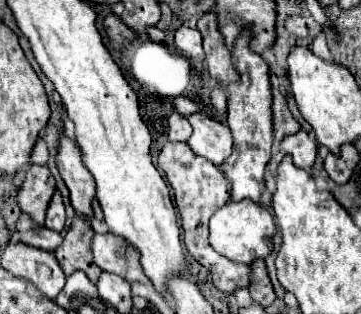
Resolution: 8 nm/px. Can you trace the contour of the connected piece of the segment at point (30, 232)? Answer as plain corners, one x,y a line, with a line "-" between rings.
22,214
16,226
18,234
22,236
24,244
42,248
42,250
56,250
62,244
62,236
58,232
46,230
42,224
34,224
34,220
30,220
30,216

